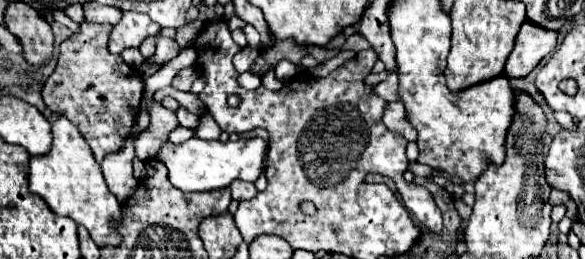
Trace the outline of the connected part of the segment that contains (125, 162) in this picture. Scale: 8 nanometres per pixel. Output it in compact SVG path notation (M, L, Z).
M137 119L133 123L133 129L127 135L123 147L117 153L109 153L109 157L105 157L101 163L105 181L119 201L129 199L137 189L137 179L133 177L133 159L135 159L133 141L139 133L147 131L147 127L149 127L149 123L143 123L143 119Z

